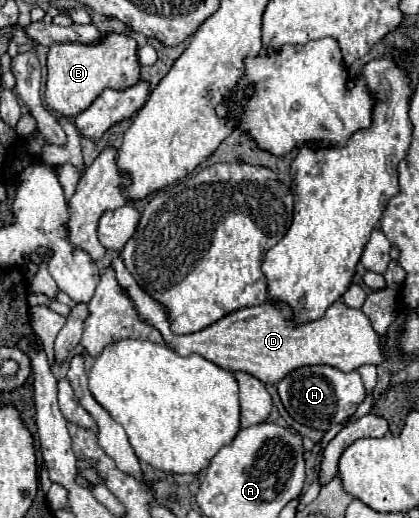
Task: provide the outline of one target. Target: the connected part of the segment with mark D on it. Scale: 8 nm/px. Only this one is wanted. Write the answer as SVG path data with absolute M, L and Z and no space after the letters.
M120 256L112 260L112 266L116 270L116 278L120 286L136 302L136 310L140 318L156 326L162 332L166 344L174 348L180 356L200 354L228 372L242 370L252 374L264 384L278 384L286 374L290 374L292 370L300 366L328 364L342 372L352 372L364 364L378 366L388 358L388 346L380 344L384 336L380 336L372 328L370 318L362 310L348 308L340 300L336 300L320 320L306 322L306 324L296 324L292 320L292 310L290 306L286 306L286 302L266 300L264 304L258 304L258 306L246 306L246 308L234 310L226 314L222 320L206 326L200 332L176 336L170 330L170 322L168 322L164 306L154 302L148 294L140 290L140 286L134 282L132 274L126 270Z

